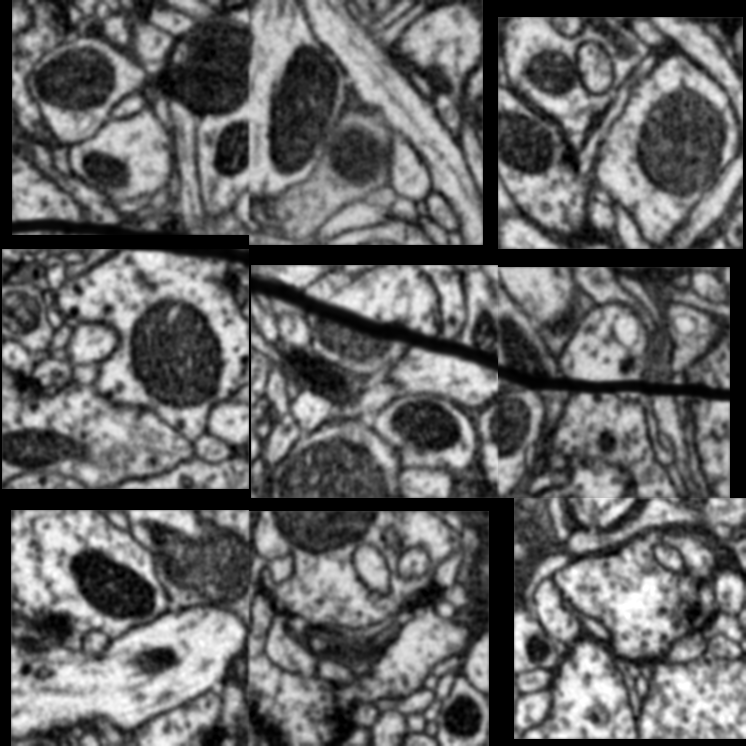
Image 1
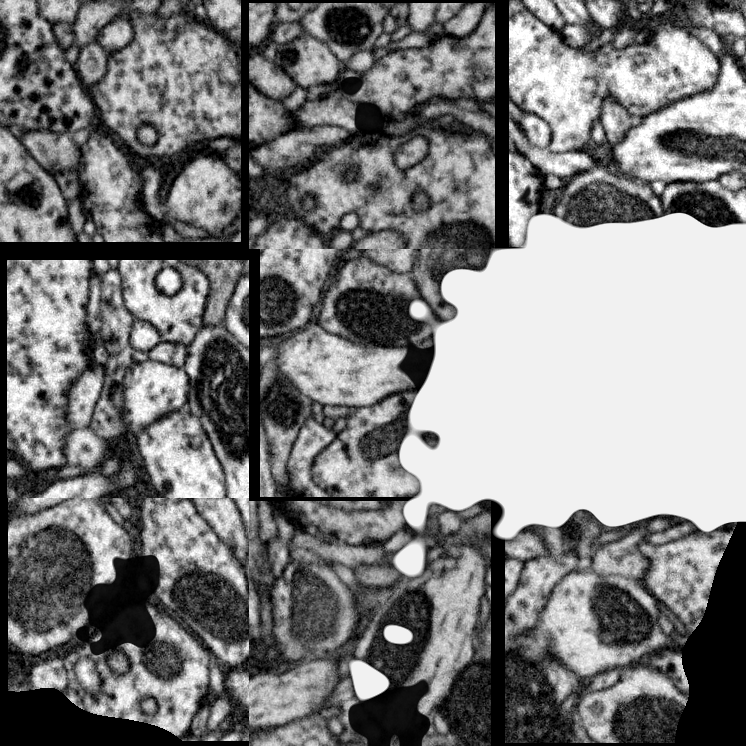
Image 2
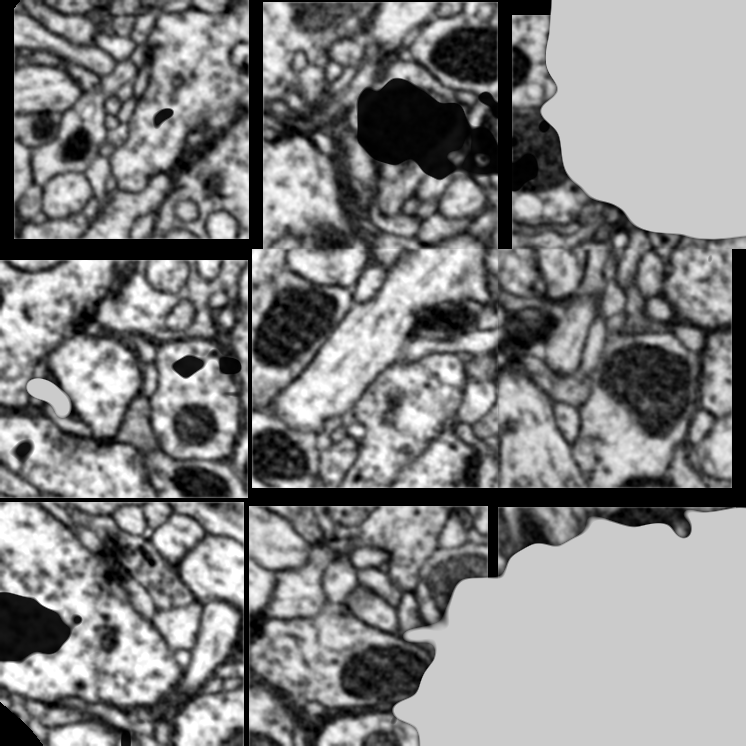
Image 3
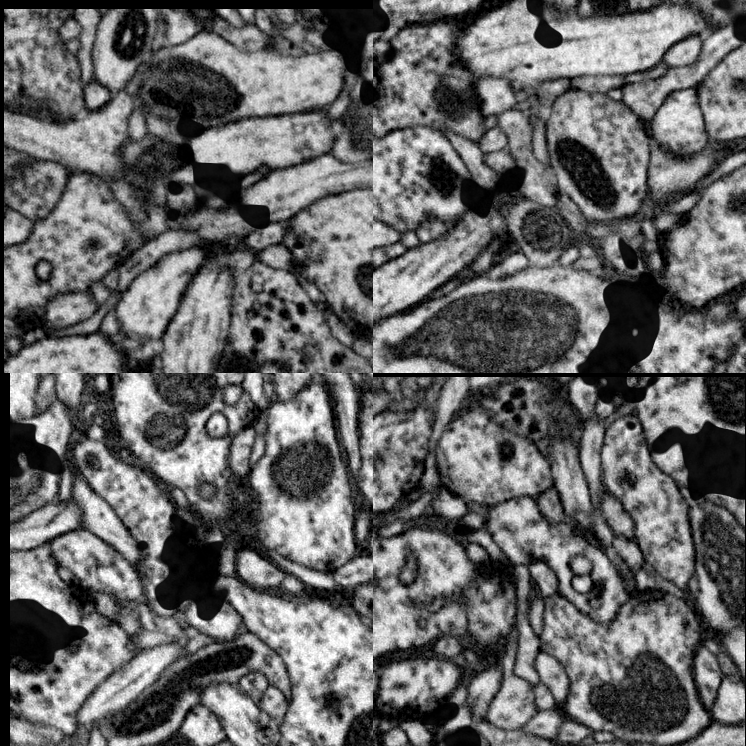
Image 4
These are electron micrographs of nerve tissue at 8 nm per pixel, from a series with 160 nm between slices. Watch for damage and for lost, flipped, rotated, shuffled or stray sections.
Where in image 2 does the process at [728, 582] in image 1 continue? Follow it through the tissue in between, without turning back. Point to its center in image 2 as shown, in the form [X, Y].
[92, 66]

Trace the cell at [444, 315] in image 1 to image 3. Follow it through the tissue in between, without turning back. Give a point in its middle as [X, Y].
[407, 522]

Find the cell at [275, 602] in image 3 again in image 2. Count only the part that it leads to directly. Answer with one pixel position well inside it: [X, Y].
[220, 510]

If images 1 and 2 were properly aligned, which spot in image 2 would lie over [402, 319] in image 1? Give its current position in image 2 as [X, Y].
[356, 464]

